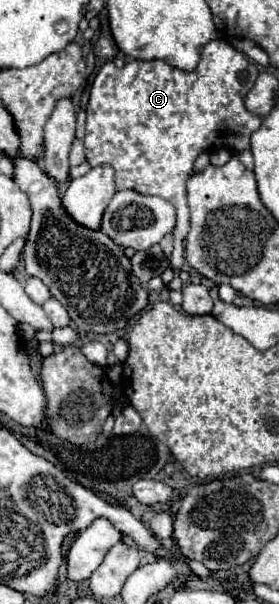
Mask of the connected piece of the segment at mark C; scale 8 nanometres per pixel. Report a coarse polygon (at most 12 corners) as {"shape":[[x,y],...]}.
{"shape":[[211,40],[193,72],[107,62],[86,108],[85,156],[117,190],[177,208],[189,232],[201,152],[261,124],[259,68]]}

